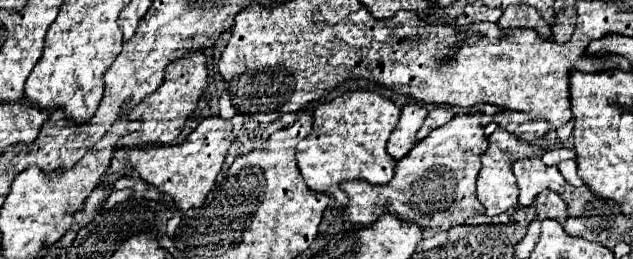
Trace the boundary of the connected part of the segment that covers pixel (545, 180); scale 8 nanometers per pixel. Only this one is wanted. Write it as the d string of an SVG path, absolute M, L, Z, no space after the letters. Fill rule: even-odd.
M533 157L529 161L513 163L513 173L515 173L517 185L521 189L519 205L529 207L541 191L551 189L551 187L555 193L559 193L565 199L567 183L557 166L547 166L539 157Z

